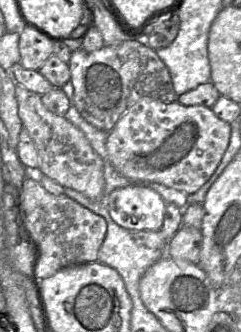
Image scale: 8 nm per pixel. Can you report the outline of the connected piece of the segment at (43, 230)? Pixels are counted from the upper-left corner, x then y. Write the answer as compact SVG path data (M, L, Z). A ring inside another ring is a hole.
M29 177L23 181L16 205L28 233L27 241L35 253L36 275L39 278L48 278L66 267L97 261L98 251L107 232L107 223L102 216L65 194L55 196L47 192L39 182Z

